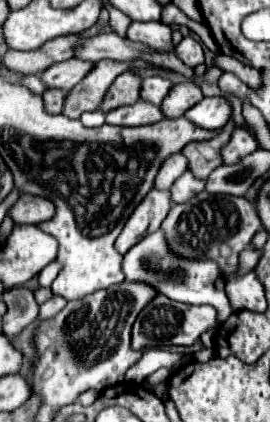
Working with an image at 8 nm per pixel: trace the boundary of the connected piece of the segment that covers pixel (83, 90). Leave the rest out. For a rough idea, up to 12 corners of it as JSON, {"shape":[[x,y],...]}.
{"shape":[[96,62],[66,94],[62,114],[78,119],[98,110],[110,84],[133,63]]}

